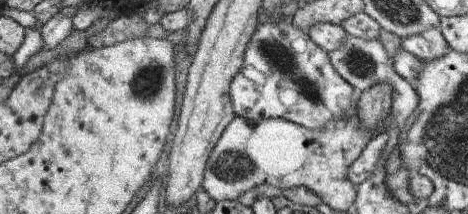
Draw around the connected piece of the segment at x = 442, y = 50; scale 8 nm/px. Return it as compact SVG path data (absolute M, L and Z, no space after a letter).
M426 28L420 34L408 36L408 38L400 38L402 47L410 54L414 54L420 61L430 62L434 58L445 56L451 47L443 38L439 28Z

